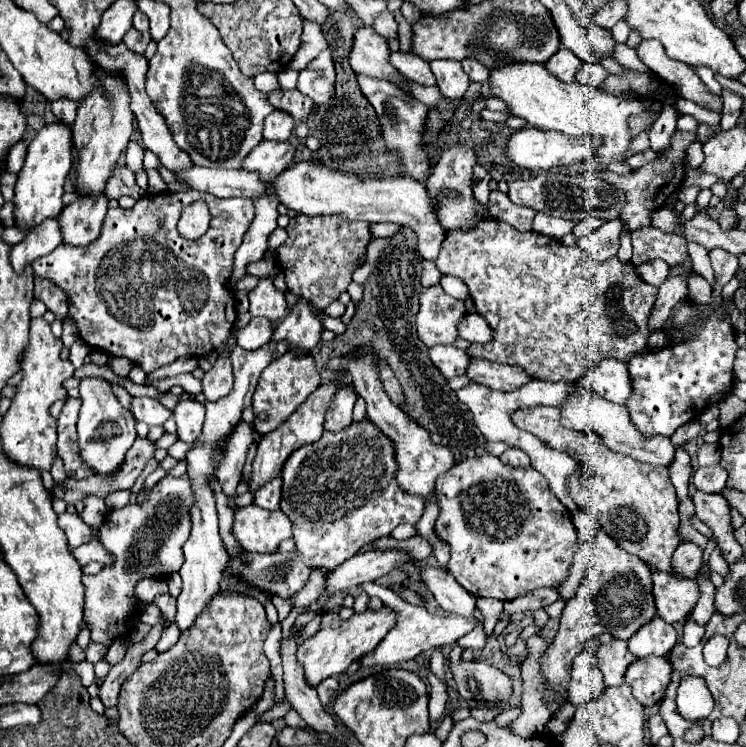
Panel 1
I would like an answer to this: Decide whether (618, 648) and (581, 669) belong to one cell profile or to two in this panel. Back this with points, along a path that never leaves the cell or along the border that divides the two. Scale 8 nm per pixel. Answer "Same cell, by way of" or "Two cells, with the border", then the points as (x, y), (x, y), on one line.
Two cells, with the border (595, 648), (597, 661), (600, 670), (603, 674), (603, 681), (607, 687)

